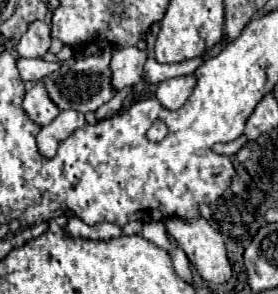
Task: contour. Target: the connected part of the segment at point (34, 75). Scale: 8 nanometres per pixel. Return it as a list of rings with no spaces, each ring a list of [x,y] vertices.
[[[27,58],[17,60],[19,74],[25,82],[39,82],[41,78],[55,72],[59,66],[61,64],[57,64],[57,62],[45,62],[45,60],[27,60]]]

